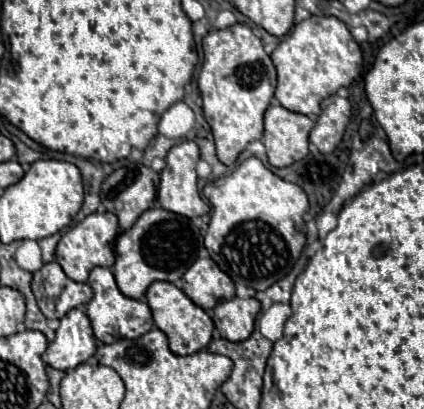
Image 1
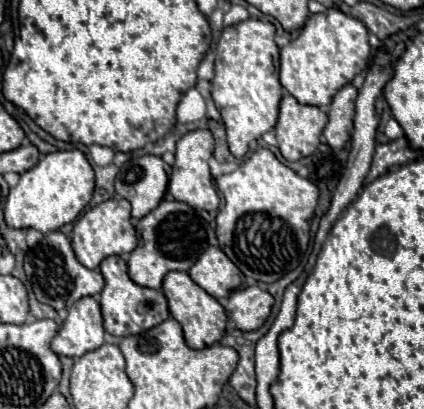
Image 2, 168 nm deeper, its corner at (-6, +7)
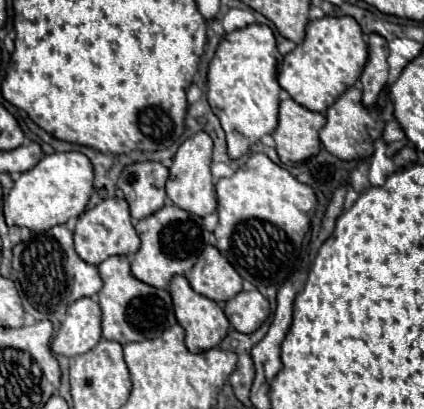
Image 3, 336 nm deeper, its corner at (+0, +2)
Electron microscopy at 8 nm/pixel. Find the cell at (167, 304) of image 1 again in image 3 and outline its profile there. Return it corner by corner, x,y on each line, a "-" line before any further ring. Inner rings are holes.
176,275
172,279
172,283
170,283
170,295
172,295
172,301
174,301
176,319
178,319
178,323
186,331
186,347
192,353
200,353
200,351
208,351
208,349
218,347
220,341
226,337
228,327
230,327
230,323
228,323
222,307
216,301
212,301
212,299
196,293
190,287
190,283
188,283
188,279
184,275

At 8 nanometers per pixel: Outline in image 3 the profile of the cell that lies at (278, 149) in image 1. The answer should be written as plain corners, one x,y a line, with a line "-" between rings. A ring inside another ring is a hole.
294,99
280,103
280,121
272,137
276,139
276,151
284,165
306,161
318,155
320,139
318,131
324,127
326,117
298,105

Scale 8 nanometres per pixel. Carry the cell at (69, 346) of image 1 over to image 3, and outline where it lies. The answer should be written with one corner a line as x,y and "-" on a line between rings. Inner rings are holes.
82,297
70,305
58,335
52,341
52,351
58,355
74,357
90,351
102,337
100,329
102,311
96,301

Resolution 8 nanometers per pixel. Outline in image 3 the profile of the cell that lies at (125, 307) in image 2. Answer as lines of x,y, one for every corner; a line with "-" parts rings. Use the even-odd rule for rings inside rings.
124,255
108,257
98,265
104,287
100,289
100,307
102,307
102,335
104,339
118,341
122,345
132,341
146,341
160,337
168,327
176,325
172,297
166,289
150,287
138,281
130,271
130,261

